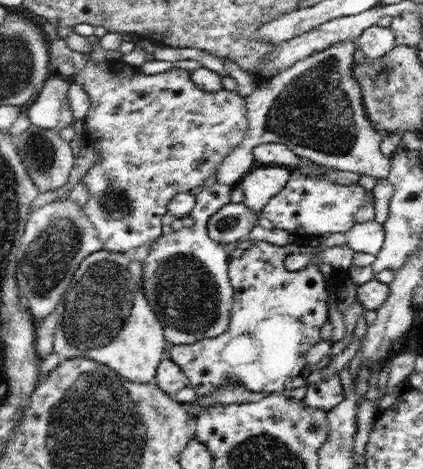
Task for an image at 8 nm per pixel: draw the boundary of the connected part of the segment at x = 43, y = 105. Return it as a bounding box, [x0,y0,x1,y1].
[27,75,75,135]

